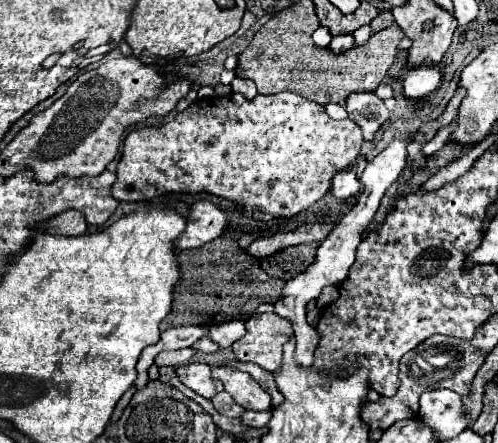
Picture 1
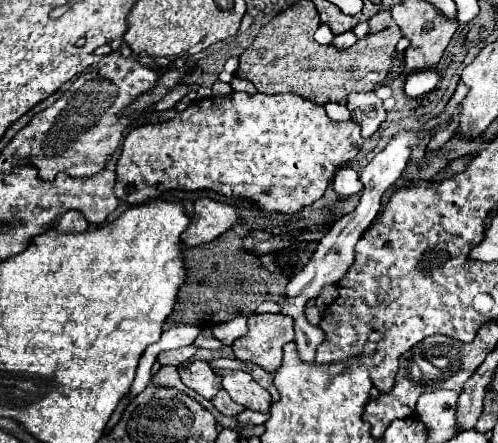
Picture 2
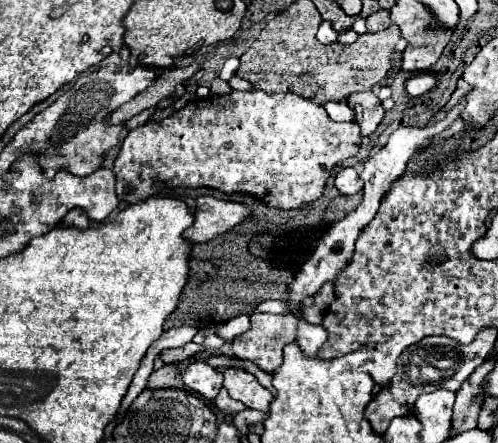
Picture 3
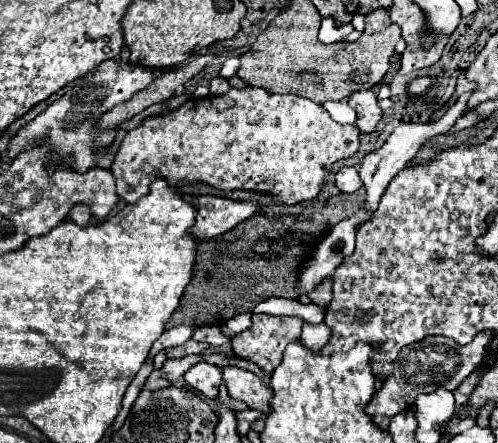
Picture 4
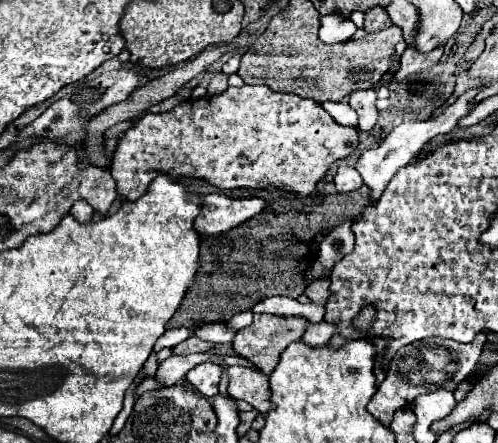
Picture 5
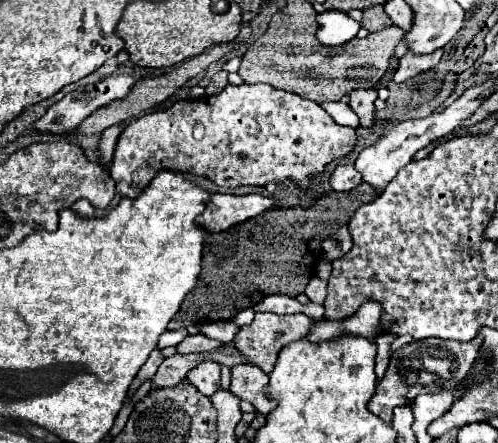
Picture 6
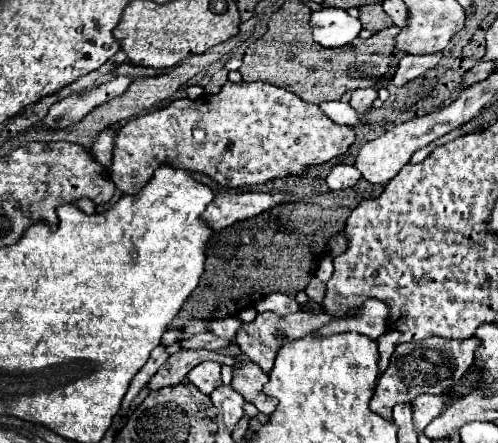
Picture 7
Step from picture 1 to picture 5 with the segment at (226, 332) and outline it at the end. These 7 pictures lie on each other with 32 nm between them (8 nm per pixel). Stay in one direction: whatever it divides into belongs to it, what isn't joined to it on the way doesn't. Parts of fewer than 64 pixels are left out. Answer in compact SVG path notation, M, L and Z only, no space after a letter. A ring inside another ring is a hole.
M246 310L246 312L236 314L228 324L230 324L234 330L242 330L242 328L250 326L250 324L252 324L252 310Z

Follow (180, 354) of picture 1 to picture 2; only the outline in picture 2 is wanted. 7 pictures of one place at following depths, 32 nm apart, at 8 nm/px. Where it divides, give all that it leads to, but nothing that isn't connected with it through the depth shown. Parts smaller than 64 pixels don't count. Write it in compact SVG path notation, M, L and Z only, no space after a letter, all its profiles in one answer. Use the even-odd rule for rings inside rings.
M190 344L188 348L166 350L166 352L160 352L158 362L160 362L160 364L174 364L174 366L182 366L182 364L188 362L196 352L198 352L198 346L194 346L194 344Z

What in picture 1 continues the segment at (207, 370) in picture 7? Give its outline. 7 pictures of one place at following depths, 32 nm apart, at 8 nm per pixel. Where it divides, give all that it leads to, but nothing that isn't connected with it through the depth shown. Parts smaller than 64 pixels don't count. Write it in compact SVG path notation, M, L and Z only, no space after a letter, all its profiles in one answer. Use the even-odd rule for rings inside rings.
M194 362L194 364L180 366L176 372L184 386L188 386L190 390L194 390L204 398L212 398L222 390L220 380L212 380L212 368L208 364Z

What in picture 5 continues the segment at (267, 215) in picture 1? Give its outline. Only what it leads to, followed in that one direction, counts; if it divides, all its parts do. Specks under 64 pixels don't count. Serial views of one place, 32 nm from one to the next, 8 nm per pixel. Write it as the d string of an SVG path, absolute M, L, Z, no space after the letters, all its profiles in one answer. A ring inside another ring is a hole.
M266 84L262 86L240 86L240 88L234 88L230 86L228 90L224 90L222 94L216 94L216 96L204 96L204 98L198 98L198 100L188 100L188 102L180 102L178 106L174 106L170 112L162 112L162 114L144 114L138 122L132 124L132 128L128 128L124 132L124 136L120 138L118 146L116 146L116 152L112 156L112 164L110 164L110 172L112 172L112 178L116 180L116 190L122 198L126 200L138 200L146 190L148 190L148 184L162 172L166 174L172 174L176 178L182 178L182 176L194 176L194 178L204 178L208 180L210 184L218 186L218 188L266 188L268 184L276 184L276 188L282 188L282 190L288 190L288 192L296 192L298 196L310 196L316 188L316 182L326 174L328 166L334 162L334 160L340 160L340 158L346 158L354 152L354 148L358 146L358 130L352 128L352 126L340 126L332 120L332 116L316 102L308 100L308 98L300 98L296 94L286 94L286 92L274 92L272 88L268 88Z

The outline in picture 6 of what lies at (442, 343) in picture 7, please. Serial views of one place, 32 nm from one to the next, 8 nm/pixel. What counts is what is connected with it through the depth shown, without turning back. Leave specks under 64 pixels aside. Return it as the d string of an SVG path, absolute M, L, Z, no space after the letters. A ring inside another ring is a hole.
M480 336L472 338L470 342L428 338L428 340L418 340L418 342L398 348L390 358L390 366L384 378L378 382L378 388L368 404L368 410L380 416L382 420L390 422L392 410L396 406L412 404L418 394L428 394L428 392L436 394L440 390L454 390L458 382L466 376L466 372L472 368L474 360L478 358L480 344L482 344Z

